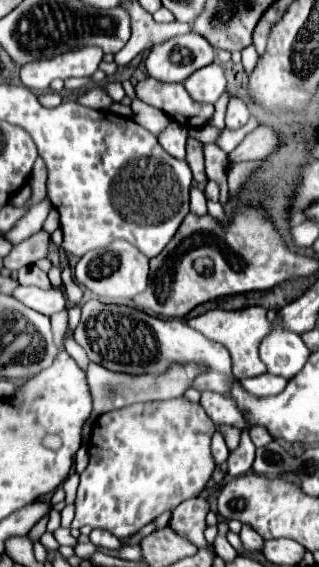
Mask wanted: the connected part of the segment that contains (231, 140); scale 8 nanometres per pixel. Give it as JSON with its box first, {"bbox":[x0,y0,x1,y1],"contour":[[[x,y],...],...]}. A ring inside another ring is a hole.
{"bbox":[218,118,260,152],"contour":[[[250,118],[250,122],[246,124],[246,126],[242,126],[240,130],[228,130],[226,134],[222,134],[220,138],[218,138],[218,146],[222,148],[222,150],[226,150],[226,152],[232,152],[242,140],[244,140],[244,136],[248,134],[248,132],[252,132],[256,126],[260,126],[258,124],[258,120],[256,118]]]}

